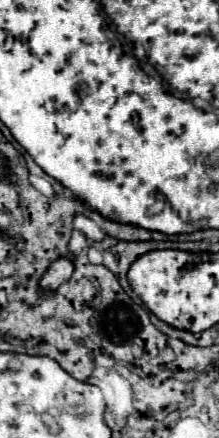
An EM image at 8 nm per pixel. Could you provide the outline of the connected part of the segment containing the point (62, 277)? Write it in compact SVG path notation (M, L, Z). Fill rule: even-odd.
M58 258L56 262L50 264L50 268L44 272L42 280L40 280L40 288L44 292L56 292L60 288L60 284L68 282L68 278L72 276L72 262L66 258Z

